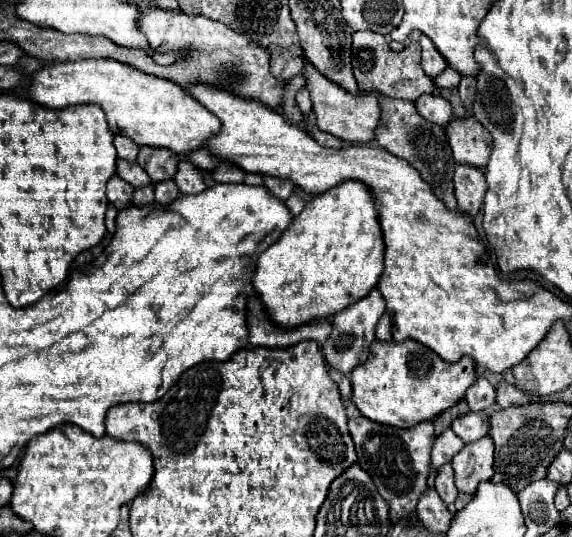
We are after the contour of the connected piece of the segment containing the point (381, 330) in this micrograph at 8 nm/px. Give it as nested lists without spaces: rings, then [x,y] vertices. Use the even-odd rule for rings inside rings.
[[[384,313],[376,325],[376,339],[392,341],[392,321],[390,321],[388,313]]]

